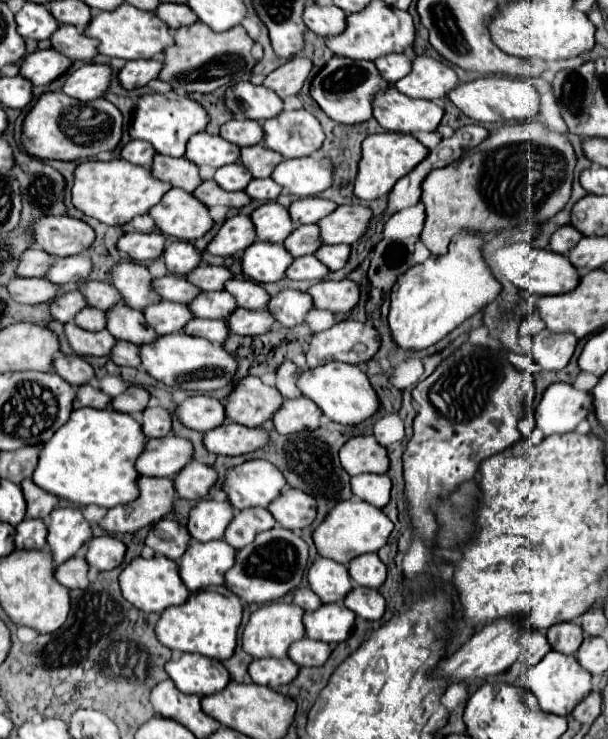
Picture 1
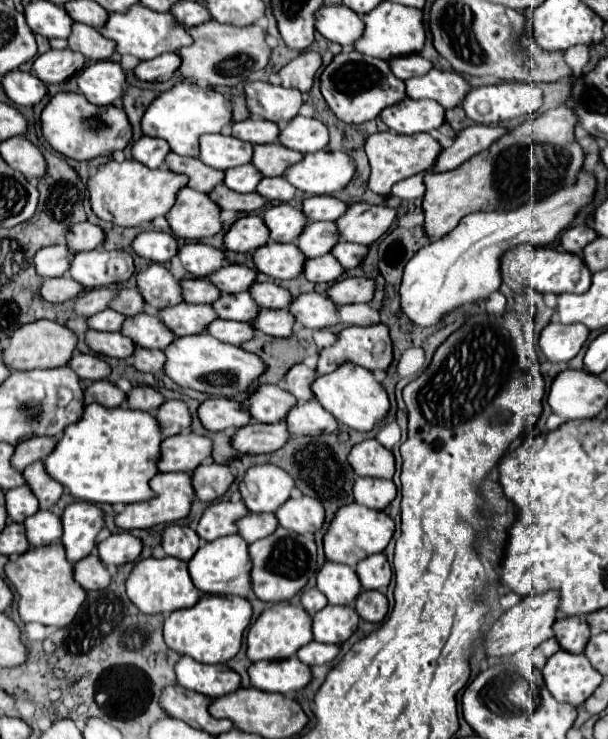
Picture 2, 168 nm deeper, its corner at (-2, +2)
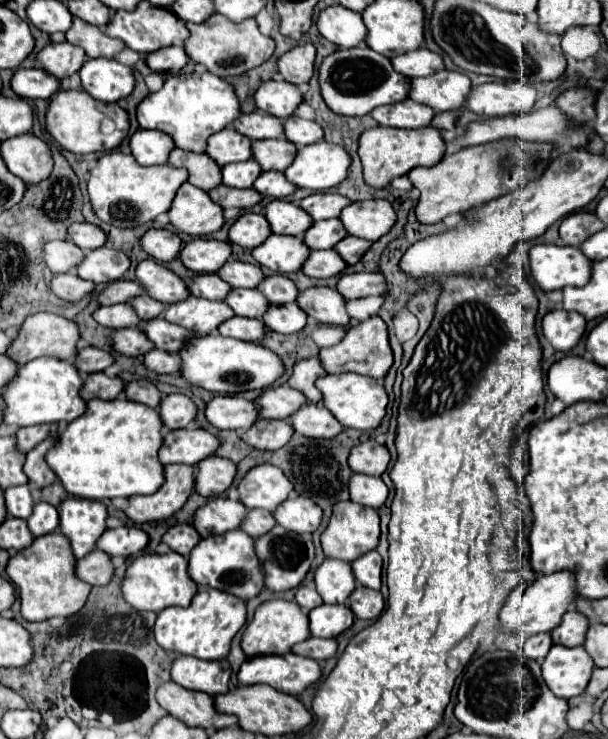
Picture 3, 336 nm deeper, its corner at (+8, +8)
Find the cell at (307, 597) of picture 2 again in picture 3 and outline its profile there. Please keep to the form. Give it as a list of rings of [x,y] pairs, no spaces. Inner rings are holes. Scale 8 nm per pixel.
[[[300,585],[298,591],[296,591],[296,603],[302,607],[302,611],[312,611],[314,607],[322,605],[322,597],[318,595],[318,591],[314,587],[306,587],[306,585]]]

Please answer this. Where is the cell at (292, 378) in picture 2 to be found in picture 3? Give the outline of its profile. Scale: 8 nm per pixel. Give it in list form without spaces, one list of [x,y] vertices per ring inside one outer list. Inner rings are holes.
[[[318,359],[300,361],[300,365],[294,365],[294,373],[292,373],[288,385],[292,389],[302,391],[308,397],[308,401],[318,403],[322,399],[322,393],[316,387],[316,379],[324,377],[324,375],[326,375],[326,371]]]

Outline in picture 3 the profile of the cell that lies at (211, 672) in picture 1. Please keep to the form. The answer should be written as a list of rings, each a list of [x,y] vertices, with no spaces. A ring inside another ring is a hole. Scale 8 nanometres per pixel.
[[[180,655],[172,665],[172,681],[208,695],[228,693],[232,669],[228,661],[204,661],[190,655]]]

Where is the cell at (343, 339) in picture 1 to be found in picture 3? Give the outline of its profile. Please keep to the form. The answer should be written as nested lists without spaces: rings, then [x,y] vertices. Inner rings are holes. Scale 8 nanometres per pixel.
[[[370,317],[348,329],[346,337],[328,349],[320,351],[320,361],[328,373],[360,373],[374,379],[384,379],[392,367],[392,349],[388,343],[388,329],[380,317]]]

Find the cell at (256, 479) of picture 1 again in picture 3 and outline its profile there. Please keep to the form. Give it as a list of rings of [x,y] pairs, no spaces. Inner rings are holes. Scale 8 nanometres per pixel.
[[[270,463],[252,467],[238,485],[240,501],[248,509],[266,509],[272,513],[290,495],[292,489],[294,485],[290,479]]]

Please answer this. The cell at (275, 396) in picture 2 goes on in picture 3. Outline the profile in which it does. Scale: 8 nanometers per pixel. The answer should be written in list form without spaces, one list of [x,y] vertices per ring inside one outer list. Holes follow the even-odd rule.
[[[282,385],[282,387],[266,389],[256,399],[256,409],[266,419],[288,419],[306,401],[308,399],[300,391],[296,391],[296,389],[288,387],[288,385]]]

